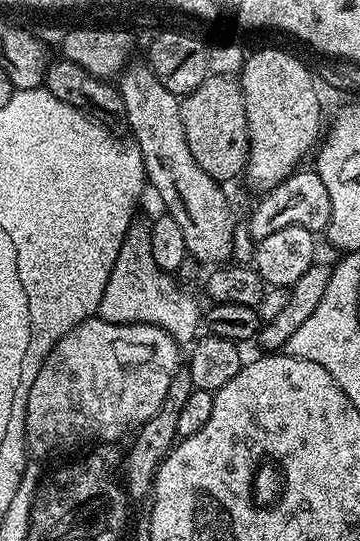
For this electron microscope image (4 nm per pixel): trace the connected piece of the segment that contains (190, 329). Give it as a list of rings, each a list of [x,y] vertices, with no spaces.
[[[135,222],[130,225],[130,228],[128,230],[128,233],[126,234],[124,238],[124,242],[120,246],[119,255],[117,256],[115,260],[115,265],[112,267],[111,270],[111,277],[108,279],[107,287],[105,291],[103,292],[102,298],[100,298],[100,306],[98,308],[98,317],[102,320],[109,321],[112,324],[147,324],[147,325],[159,325],[161,329],[167,330],[169,334],[171,334],[174,341],[179,346],[187,346],[191,343],[194,343],[196,341],[196,338],[198,337],[199,331],[197,332],[198,326],[201,326],[201,309],[199,310],[199,304],[194,296],[194,294],[189,290],[190,287],[183,286],[180,289],[179,287],[175,286],[170,280],[172,280],[168,273],[165,273],[161,267],[158,267],[155,265],[155,258],[152,257],[151,253],[151,246],[150,246],[150,240],[149,240],[149,233],[148,229],[142,224],[139,225],[139,222]]]

